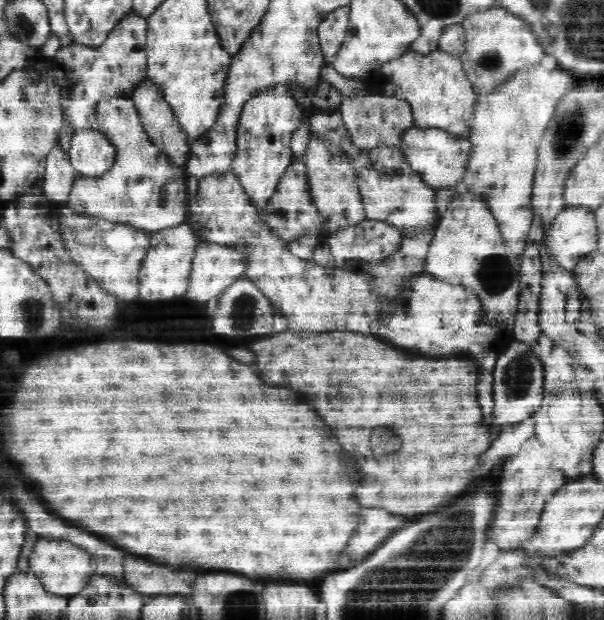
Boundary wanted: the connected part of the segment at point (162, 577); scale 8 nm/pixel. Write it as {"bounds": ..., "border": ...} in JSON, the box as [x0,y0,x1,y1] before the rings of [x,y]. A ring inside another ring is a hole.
{"bounds":[125,556,191,598],"border":[[[125,556],[125,578],[130,588],[137,590],[145,598],[157,594],[189,594],[191,584],[187,572],[175,572],[169,566],[155,566],[133,556]]]}

